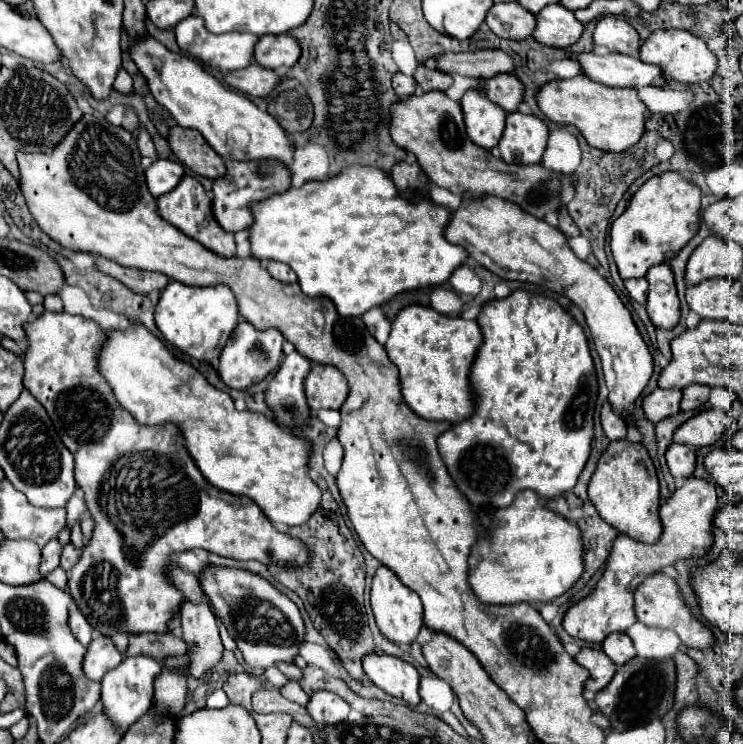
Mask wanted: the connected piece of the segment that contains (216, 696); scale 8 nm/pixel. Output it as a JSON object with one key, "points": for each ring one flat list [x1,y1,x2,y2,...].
{"points":[[215,690,209,698,207,698,207,706,209,708,225,708,229,704,229,698,223,690]]}

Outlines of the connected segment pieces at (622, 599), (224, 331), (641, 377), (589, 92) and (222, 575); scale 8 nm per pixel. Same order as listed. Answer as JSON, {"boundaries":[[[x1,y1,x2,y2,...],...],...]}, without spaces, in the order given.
{"boundaries":[[[689,478,683,482,683,486,679,486,673,492,673,496,665,504,661,504,659,518,663,524,663,532,655,544,643,544,629,538,627,534,619,534,605,562,605,572,597,580,591,596,583,598,581,602,573,604,567,610,563,618,563,628,567,630,567,634,579,640,595,642,595,644,603,642,601,644,603,652,617,666,623,666,623,662,629,662,635,656,633,640,627,634,613,634,613,632,625,632,633,622,637,622,635,610,633,610,633,592,637,582,641,582,641,578,645,578,647,574,653,574,655,570,675,564,679,558,705,556,705,552,713,544,711,518,715,518,715,510,719,510,715,486,701,478]],[[169,282,161,292,161,298,155,308,155,324,163,338,183,354,205,362,213,362,213,358,221,354,239,320,241,314,237,298,225,284,197,288,179,282]],[[491,196,463,200,461,208,453,212,451,222,445,228,445,238,451,244,463,246,471,258,503,280,537,284,569,298,583,312,589,326,595,350,601,358,605,384,609,388,609,402,627,422,631,422,633,402,645,390,653,374,653,356,641,338,631,312,619,300,615,290,593,266,573,254,561,230,547,226,545,220,531,218,531,214,523,214,513,202,503,202,501,198]],[[577,76,571,80,549,82,547,86,543,86,543,90,539,90,537,102,549,120,579,128,585,140,601,150,623,152,639,142,645,132,647,106,639,100,637,90,619,90,593,82,585,76]],[[215,564,201,570,199,584,209,600,211,612,221,624,225,624,249,666,269,668,275,662,293,662,297,656,297,644,303,640,305,626,299,608,285,594,253,572]]]}

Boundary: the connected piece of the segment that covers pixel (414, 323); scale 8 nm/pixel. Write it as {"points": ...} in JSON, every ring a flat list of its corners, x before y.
{"points":[[421,304,403,308,391,326,385,350,399,368,401,394,407,406,427,420,461,422,469,418,475,410,469,368,481,342,483,336,475,320,449,318,435,312,431,306]]}

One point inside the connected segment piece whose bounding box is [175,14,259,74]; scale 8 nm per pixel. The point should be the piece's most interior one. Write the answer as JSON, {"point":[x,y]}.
{"point":[231,51]}

